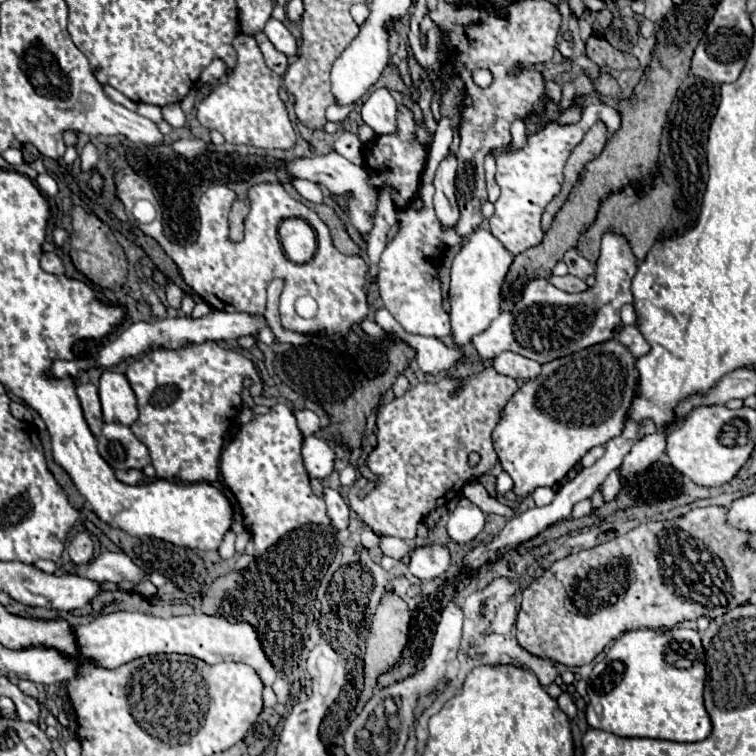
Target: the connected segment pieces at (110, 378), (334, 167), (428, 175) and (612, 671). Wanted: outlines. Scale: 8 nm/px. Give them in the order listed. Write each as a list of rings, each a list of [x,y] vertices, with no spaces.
[[[104,370],[98,390],[104,422],[120,422],[132,426],[138,420],[136,396],[124,374]]]
[[[330,152],[326,156],[316,156],[316,158],[296,158],[292,162],[286,164],[288,172],[292,176],[316,182],[316,184],[324,184],[332,194],[342,196],[346,202],[346,212],[348,212],[348,220],[352,224],[352,228],[358,234],[368,234],[374,228],[374,216],[378,210],[378,190],[374,186],[370,186],[370,176],[362,166],[352,164],[350,160],[346,160],[344,156]]]
[[[442,118],[438,122],[438,130],[434,132],[434,140],[432,140],[432,146],[428,150],[428,158],[426,158],[426,168],[424,168],[424,176],[422,176],[422,182],[424,184],[430,184],[432,182],[432,176],[440,164],[440,160],[448,154],[450,150],[450,144],[452,144],[452,122],[450,118]]]
[[[640,628],[640,630],[630,630],[624,632],[614,646],[608,650],[608,654],[596,662],[592,674],[590,674],[590,682],[588,682],[588,698],[590,704],[586,708],[586,720],[592,728],[600,728],[618,736],[640,736],[640,738],[662,738],[662,740],[674,740],[674,742],[698,742],[704,740],[710,732],[712,732],[712,724],[710,724],[710,716],[704,710],[704,700],[702,700],[702,690],[704,690],[704,680],[706,680],[706,668],[704,668],[704,648],[700,644],[700,634],[696,630],[688,630],[688,628],[668,628],[668,630],[648,630],[648,628]]]

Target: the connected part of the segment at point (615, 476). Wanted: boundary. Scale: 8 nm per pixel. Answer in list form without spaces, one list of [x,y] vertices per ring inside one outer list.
[[[614,470],[614,472],[604,480],[604,484],[602,484],[604,498],[606,498],[606,500],[612,500],[612,498],[618,494],[618,490],[620,490],[620,472]]]

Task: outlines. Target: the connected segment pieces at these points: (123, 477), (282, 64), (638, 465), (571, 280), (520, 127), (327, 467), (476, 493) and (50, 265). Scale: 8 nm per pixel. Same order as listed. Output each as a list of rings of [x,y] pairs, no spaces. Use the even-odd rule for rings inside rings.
[[[116,470],[116,478],[124,484],[138,484],[142,480],[142,470]]]
[[[256,32],[254,38],[256,38],[256,42],[258,42],[258,48],[260,48],[262,54],[264,54],[266,66],[268,66],[270,70],[274,70],[276,74],[284,74],[286,68],[288,68],[288,56],[282,54],[282,52],[278,52],[278,50],[274,48],[274,44],[270,44],[270,40],[266,40],[266,34],[264,34],[264,32]]]
[[[658,432],[638,440],[622,464],[622,478],[630,480],[648,466],[652,466],[656,458],[664,454],[664,448],[666,448],[666,432]]]
[[[568,274],[568,276],[562,276],[562,278],[552,276],[552,278],[550,278],[550,282],[552,282],[556,288],[564,290],[564,292],[584,292],[584,290],[588,288],[584,280],[576,278],[576,276],[570,276],[570,274]]]
[[[530,116],[516,118],[516,122],[512,122],[512,128],[510,128],[510,132],[512,132],[512,146],[510,146],[510,150],[524,146],[524,142],[526,142],[526,120],[528,118]]]
[[[308,436],[302,444],[302,460],[308,476],[322,480],[324,476],[316,476],[316,466],[324,466],[324,472],[328,476],[334,466],[334,448],[322,438]]]
[[[479,481],[468,482],[462,489],[462,494],[468,500],[476,504],[483,512],[500,514],[504,518],[512,518],[516,514],[516,508],[498,502],[487,493],[485,487]]]
[[[46,252],[46,254],[42,254],[42,258],[40,258],[40,266],[42,266],[44,272],[50,272],[50,274],[64,274],[62,260],[60,260],[54,252]]]

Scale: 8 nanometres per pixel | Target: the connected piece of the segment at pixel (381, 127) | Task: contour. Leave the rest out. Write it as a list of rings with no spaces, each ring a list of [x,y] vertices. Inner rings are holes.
[[[384,88],[374,90],[368,100],[362,104],[362,120],[380,136],[388,136],[396,132],[398,104],[392,94]]]

